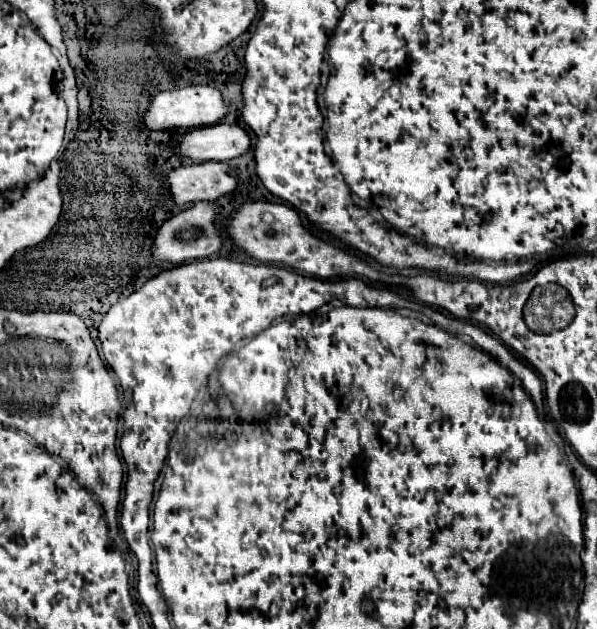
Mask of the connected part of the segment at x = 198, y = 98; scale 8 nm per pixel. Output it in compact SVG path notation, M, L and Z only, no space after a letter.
M207 84L185 86L185 88L175 88L175 90L167 90L167 92L157 94L145 114L145 124L153 130L211 126L211 124L217 124L227 114L227 108L229 108L229 102L223 98L221 90L207 86Z

